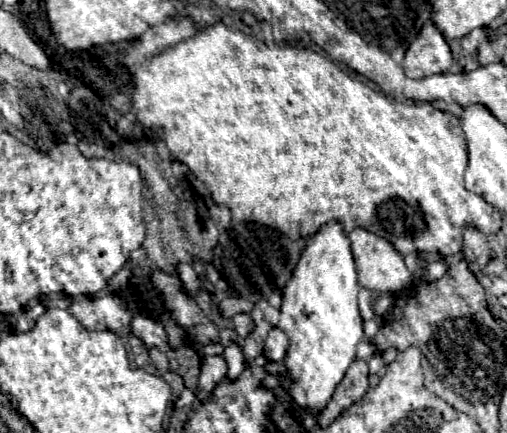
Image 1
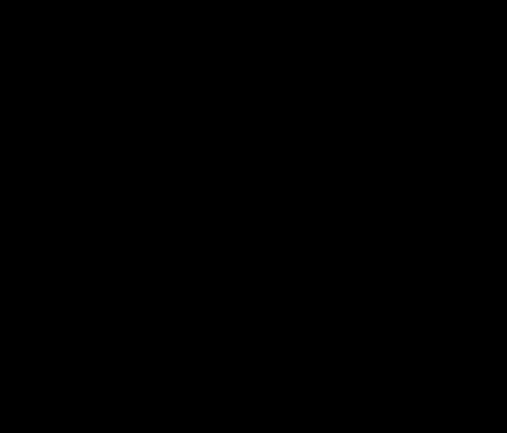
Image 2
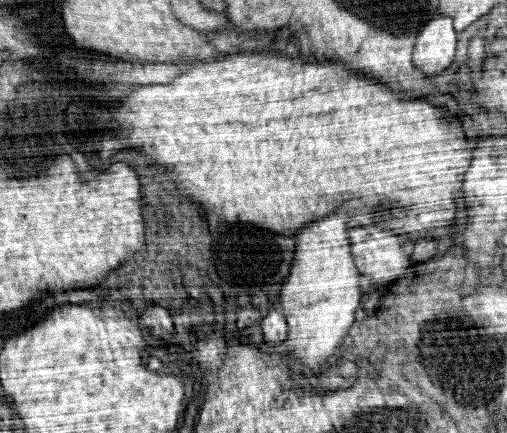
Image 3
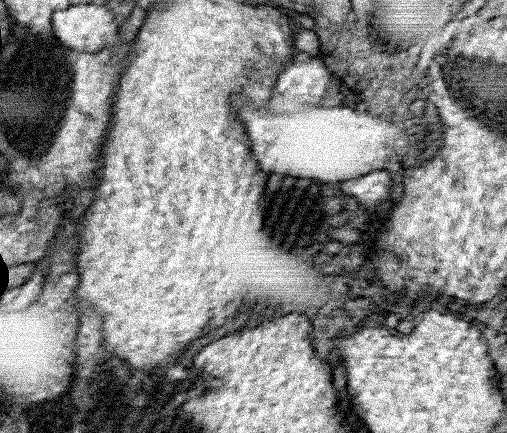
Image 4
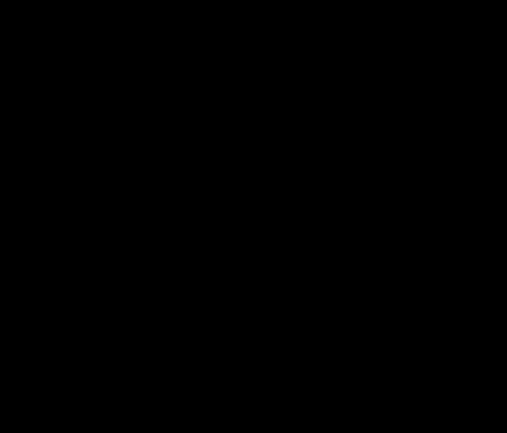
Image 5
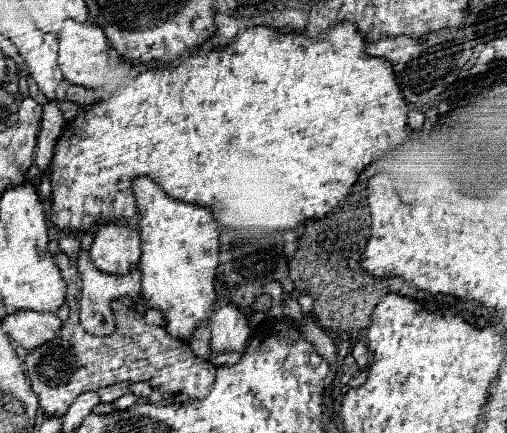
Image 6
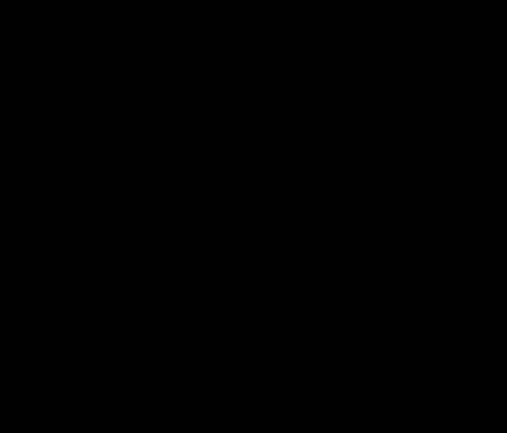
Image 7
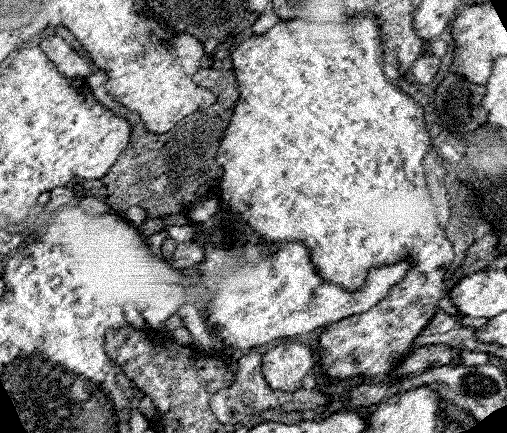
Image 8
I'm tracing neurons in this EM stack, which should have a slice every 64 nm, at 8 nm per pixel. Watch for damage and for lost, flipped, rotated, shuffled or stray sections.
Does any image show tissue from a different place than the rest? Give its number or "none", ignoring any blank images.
none

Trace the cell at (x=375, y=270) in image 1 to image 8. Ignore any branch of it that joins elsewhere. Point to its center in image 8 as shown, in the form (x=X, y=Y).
(x=284, y=368)

